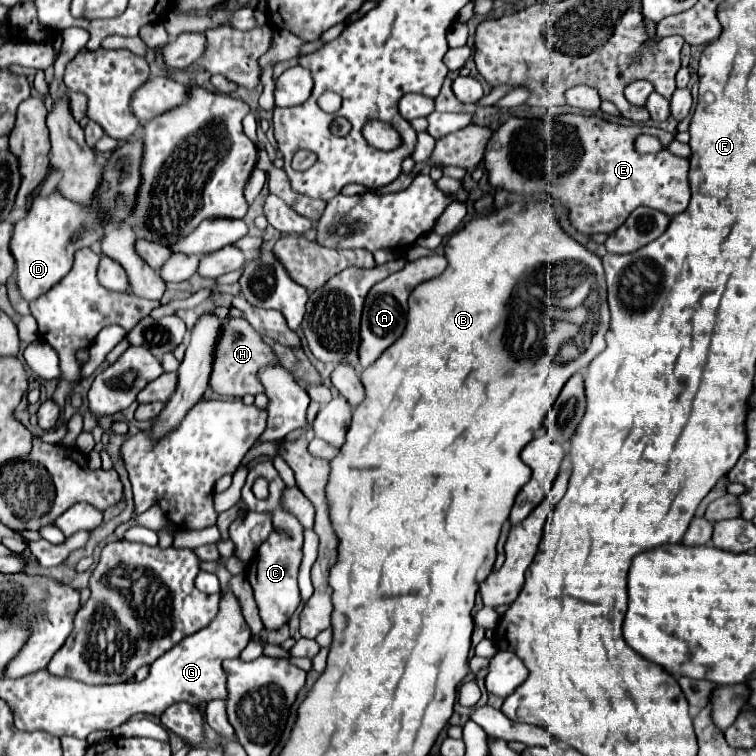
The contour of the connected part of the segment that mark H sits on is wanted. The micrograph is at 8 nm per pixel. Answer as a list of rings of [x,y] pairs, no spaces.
[[[227,318],[223,322],[219,342],[215,346],[209,386],[221,396],[233,396],[233,398],[243,398],[245,394],[257,396],[263,392],[263,384],[257,380],[257,372],[263,366],[275,366],[275,364],[279,364],[277,354],[269,344],[263,342],[261,334],[255,328],[251,328],[251,324],[245,318]]]

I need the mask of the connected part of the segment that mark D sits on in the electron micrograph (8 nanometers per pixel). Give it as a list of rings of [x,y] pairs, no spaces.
[[[59,192],[49,194],[47,198],[35,196],[29,214],[17,222],[11,238],[11,254],[15,258],[15,280],[19,294],[25,302],[37,300],[41,294],[51,290],[73,264],[73,254],[81,246],[93,246],[103,238],[101,216],[95,214],[95,208],[83,208],[67,198],[61,198]]]

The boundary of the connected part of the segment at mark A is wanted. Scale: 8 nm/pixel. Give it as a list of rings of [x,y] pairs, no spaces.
[[[443,254],[419,258],[415,262],[407,262],[407,266],[385,280],[377,282],[367,298],[365,298],[365,308],[363,308],[363,320],[361,320],[361,346],[359,346],[359,366],[367,368],[373,364],[405,330],[405,316],[407,316],[407,298],[413,292],[415,286],[421,282],[427,282],[447,268],[447,258]]]

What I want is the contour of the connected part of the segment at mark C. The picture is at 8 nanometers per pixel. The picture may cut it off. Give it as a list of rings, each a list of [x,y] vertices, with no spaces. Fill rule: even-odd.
[[[265,460],[265,462],[255,464],[249,470],[247,482],[245,482],[243,490],[241,490],[241,500],[245,502],[249,512],[267,512],[267,514],[271,514],[273,528],[275,530],[283,530],[283,534],[279,534],[275,530],[273,530],[273,534],[269,534],[269,538],[259,546],[257,556],[253,558],[253,562],[245,570],[245,578],[249,580],[249,584],[253,586],[253,592],[255,592],[255,600],[257,600],[257,606],[259,606],[259,616],[263,620],[263,626],[269,628],[269,630],[277,630],[279,626],[283,626],[291,618],[291,614],[295,612],[295,608],[301,602],[299,588],[297,588],[297,572],[299,572],[301,556],[303,556],[303,552],[301,552],[301,548],[303,548],[303,526],[283,506],[285,488],[287,486],[281,480],[279,472],[275,470],[273,460]],[[257,476],[265,476],[269,480],[269,498],[267,500],[257,500],[253,496],[253,492],[251,492],[251,486],[253,486]]]

